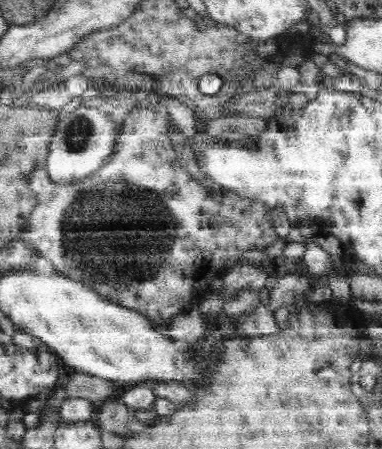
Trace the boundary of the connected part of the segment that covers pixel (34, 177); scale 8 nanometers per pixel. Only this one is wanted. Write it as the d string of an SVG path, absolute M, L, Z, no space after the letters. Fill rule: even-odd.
M143 103L131 109L121 122L117 144L107 162L73 184L55 183L43 166L33 170L28 186L39 196L39 203L17 237L36 246L37 253L53 263L56 273L80 281L105 300L147 313L161 327L166 327L171 319L189 310L207 294L211 284L201 280L209 274L209 264L211 281L217 280L223 276L223 270L231 270L233 258L247 250L263 250L277 240L269 206L263 201L241 197L232 189L223 192L223 196L213 194L203 188L201 182L191 178L186 170L179 168L175 151L163 146L167 122L169 112L160 103ZM173 182L179 186L179 194L169 200L165 186Z

